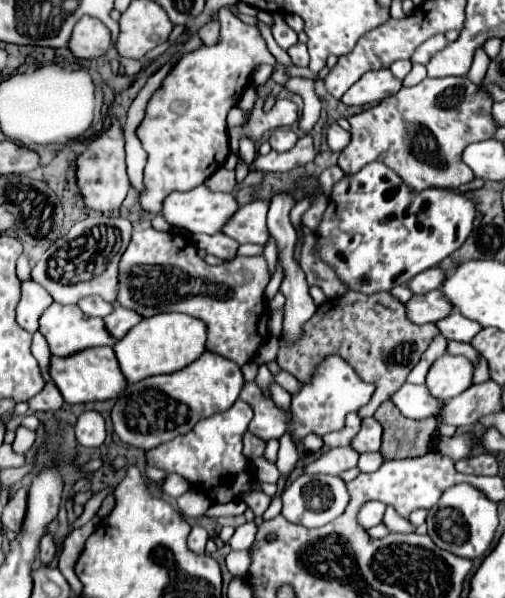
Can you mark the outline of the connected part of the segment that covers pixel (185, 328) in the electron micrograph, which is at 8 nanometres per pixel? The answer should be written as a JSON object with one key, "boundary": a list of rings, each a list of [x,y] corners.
{"boundary":[[[159,314],[143,318],[143,322],[133,326],[127,336],[113,346],[113,350],[127,382],[139,382],[155,374],[171,374],[189,366],[205,352],[205,340],[207,326],[201,320],[187,314]]]}

